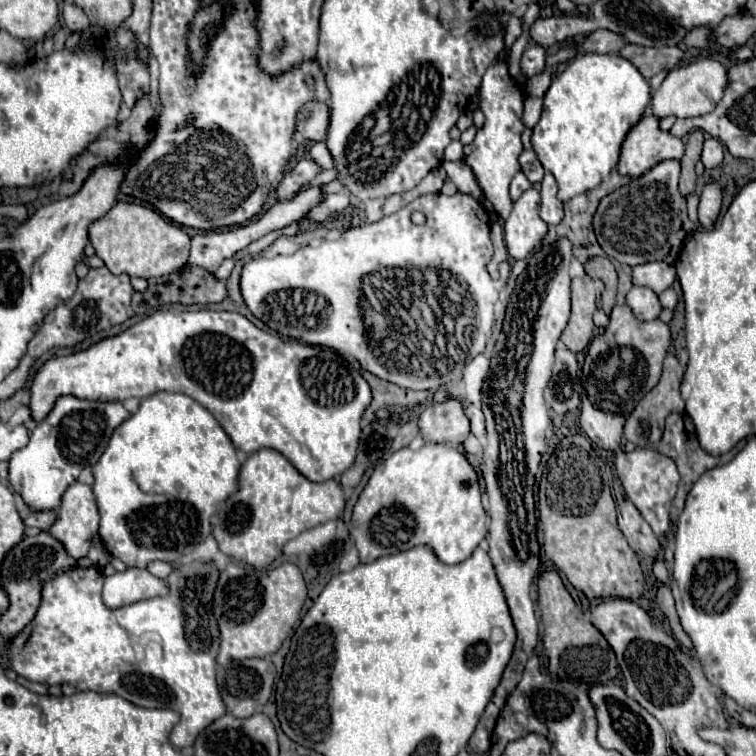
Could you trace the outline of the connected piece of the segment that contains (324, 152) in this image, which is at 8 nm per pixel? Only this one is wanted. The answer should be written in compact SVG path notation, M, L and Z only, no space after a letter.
M322 141L314 143L314 145L308 149L308 155L310 155L310 159L312 159L320 169L332 169L332 167L334 167L332 157L330 157L330 153L328 153L328 149L326 149L326 145L324 145Z

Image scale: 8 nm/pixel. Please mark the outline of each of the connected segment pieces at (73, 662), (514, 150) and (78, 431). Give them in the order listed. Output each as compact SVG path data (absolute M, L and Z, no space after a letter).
M188 563L188 565L182 565L178 567L170 577L168 577L168 583L172 587L172 591L168 593L168 597L154 597L154 599L146 599L146 601L136 601L132 603L132 607L122 607L122 609L108 609L102 601L102 573L96 569L96 567L88 567L88 569L82 569L82 567L74 567L58 577L54 577L52 581L48 581L44 587L42 587L42 601L40 601L40 607L34 615L34 619L12 639L8 641L4 647L2 647L2 657L8 659L10 663L10 669L16 671L16 675L28 679L28 681L36 681L36 683L42 683L42 685L60 685L60 683L70 683L72 687L84 691L84 689L92 689L92 691L114 691L116 695L122 695L126 701L138 705L138 707L164 707L164 709L172 709L176 713L180 713L180 723L174 725L172 733L170 733L170 743L178 749L182 747L190 747L196 739L196 735L208 727L214 719L222 717L226 713L224 709L224 703L222 703L222 697L220 697L220 691L218 691L218 685L216 685L216 655L218 655L218 645L220 645L220 635L218 635L218 627L216 627L216 621L214 621L214 615L212 615L212 593L214 593L214 583L218 581L218 569L212 567L210 563Z
M494 61L484 73L484 79L480 85L480 109L486 119L484 119L484 125L478 129L474 141L464 145L464 163L472 169L478 181L478 187L482 189L484 197L494 205L496 213L502 219L506 219L512 209L508 185L512 177L520 171L520 165L518 165L518 155L522 151L520 133L524 129L522 103L524 103L524 91L508 75L508 65Z
M72 395L56 399L52 411L30 433L26 447L10 457L10 485L20 491L24 503L32 509L56 509L62 493L76 481L84 467L90 467L92 451L102 455L100 441L108 441L114 429L130 417L130 411L120 401L86 401Z

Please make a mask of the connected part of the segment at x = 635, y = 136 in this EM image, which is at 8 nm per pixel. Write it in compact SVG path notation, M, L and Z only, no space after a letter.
M644 113L644 117L624 137L618 171L630 177L642 175L642 171L648 171L662 159L680 159L682 151L682 139L660 129L660 119L656 115Z

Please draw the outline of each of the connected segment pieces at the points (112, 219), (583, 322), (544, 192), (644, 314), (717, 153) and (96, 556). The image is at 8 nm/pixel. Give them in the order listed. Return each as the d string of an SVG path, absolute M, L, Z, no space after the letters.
M118 201L104 217L96 219L88 227L90 243L96 255L114 273L128 273L130 277L158 277L178 271L188 263L190 255L190 235L178 225L166 219L152 207L134 201Z
M588 275L574 277L572 279L572 315L560 337L560 341L570 351L580 353L588 347L594 333L594 323L592 323L594 311L596 311L596 293L594 293L592 279Z
M546 173L542 179L542 187L540 187L540 195L542 195L542 203L540 203L540 217L548 223L548 225L556 225L562 221L564 211L562 211L562 201L556 197L556 179L552 173Z
M632 287L626 295L626 303L638 321L654 321L662 311L658 295L648 287Z
M704 135L704 149L702 149L702 163L706 169L718 167L722 163L722 143L710 135Z
M94 545L94 547L90 547L88 557L92 559L92 563L94 563L96 567L104 567L104 565L108 563L108 559L110 559L110 553L108 553L102 545Z

